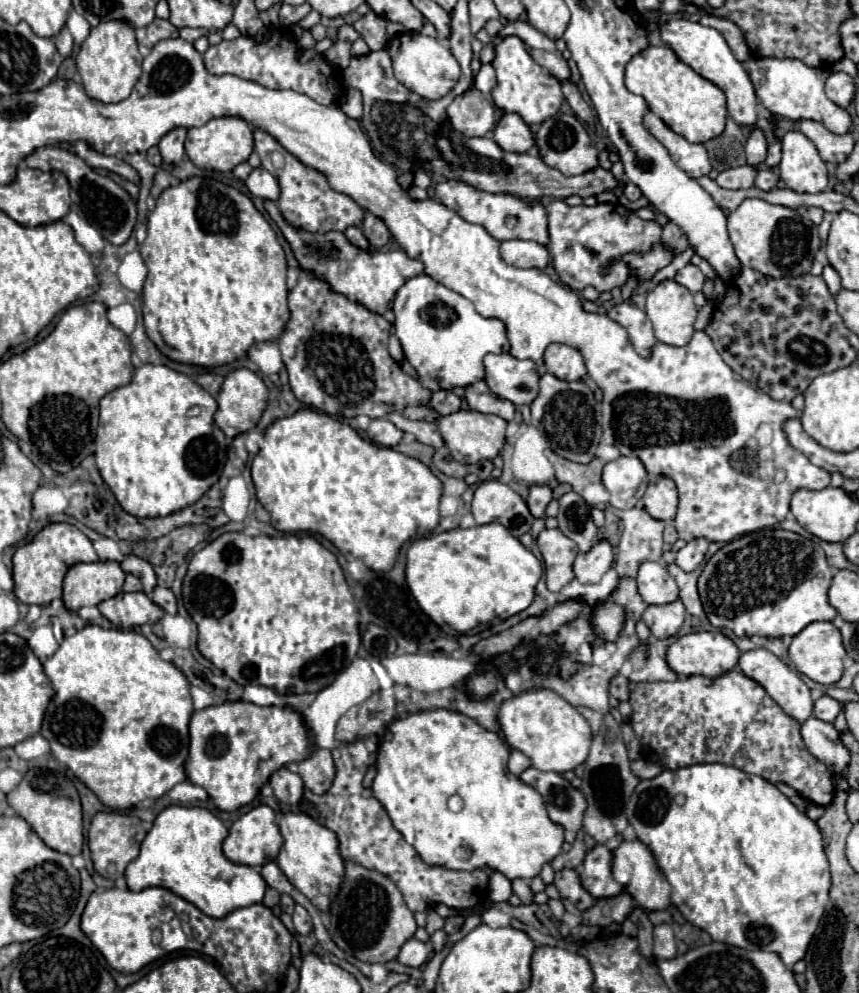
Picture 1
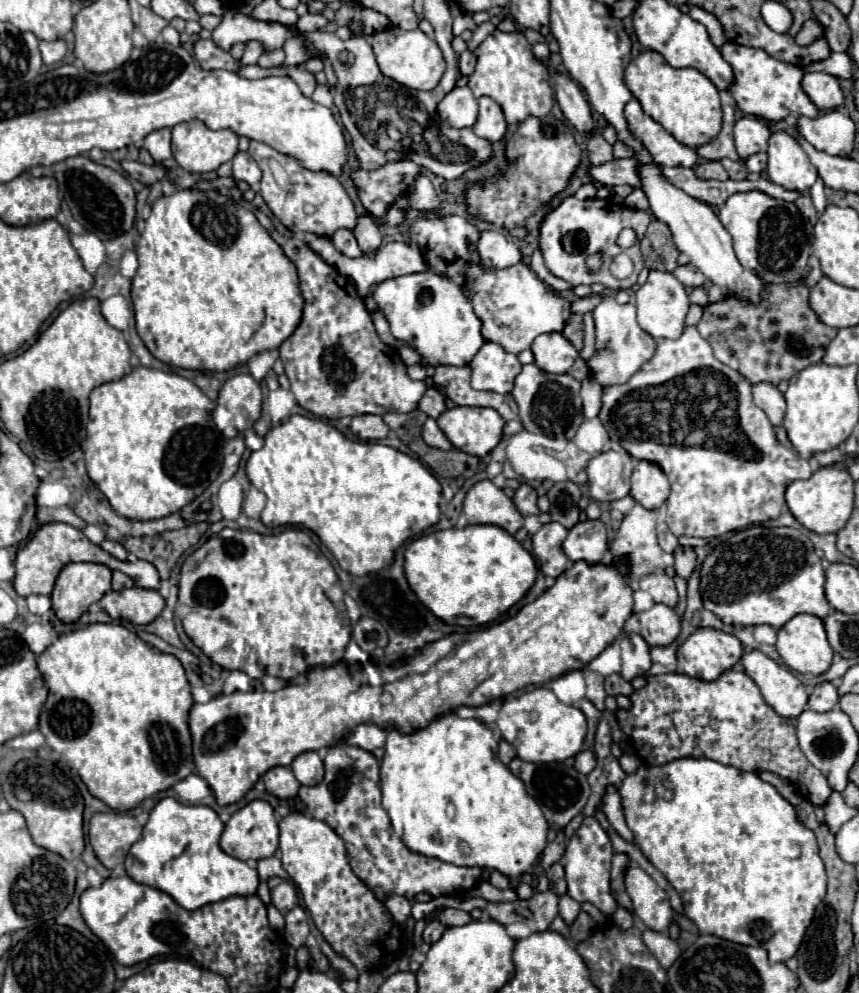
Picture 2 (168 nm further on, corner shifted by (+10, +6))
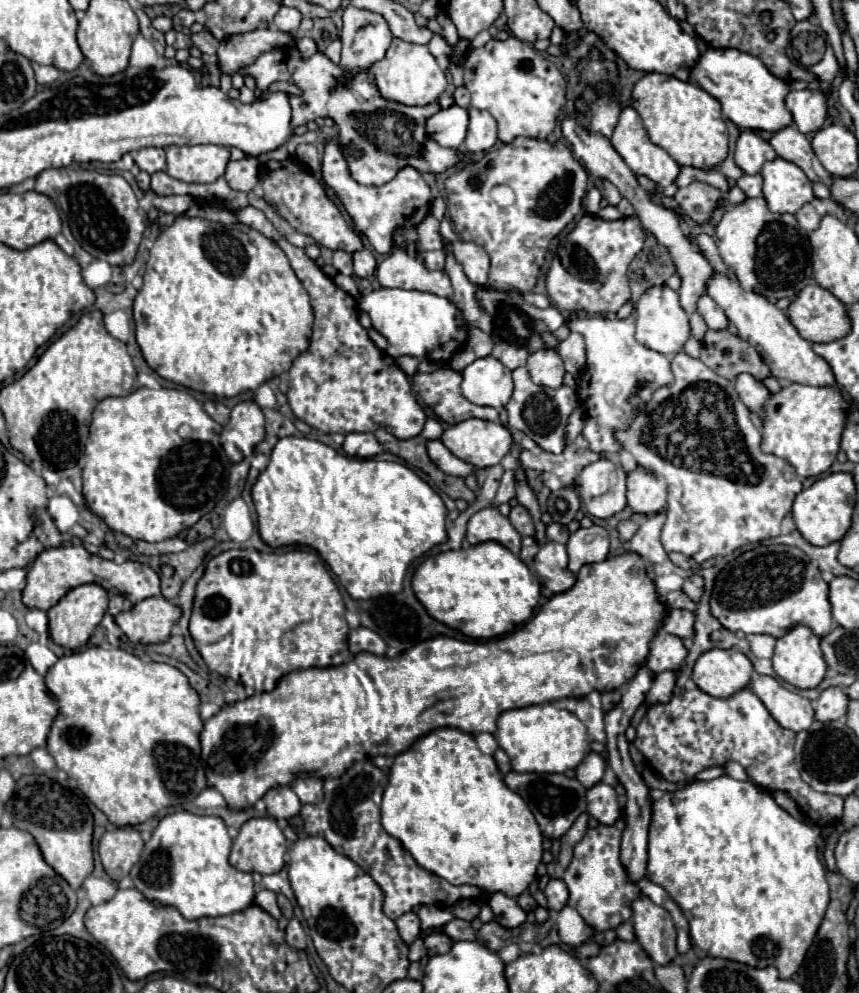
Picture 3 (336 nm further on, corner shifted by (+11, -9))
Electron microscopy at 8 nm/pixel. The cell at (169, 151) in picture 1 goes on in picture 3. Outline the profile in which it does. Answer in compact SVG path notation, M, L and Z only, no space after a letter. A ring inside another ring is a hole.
M142 148L134 154L134 162L140 170L146 170L148 174L166 170L166 152L164 148Z

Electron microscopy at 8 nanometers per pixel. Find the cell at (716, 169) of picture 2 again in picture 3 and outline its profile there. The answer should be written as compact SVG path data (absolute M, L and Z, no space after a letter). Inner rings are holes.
M692 182L686 188L680 188L674 198L680 202L684 212L696 222L708 222L708 216L714 212L716 202L722 198L720 190L706 182Z

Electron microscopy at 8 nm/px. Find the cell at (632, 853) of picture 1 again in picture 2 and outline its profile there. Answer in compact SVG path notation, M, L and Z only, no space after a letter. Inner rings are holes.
M635 865L627 869L625 887L633 901L633 913L641 919L641 923L651 931L665 933L673 919L671 905L667 909L667 893L641 867Z

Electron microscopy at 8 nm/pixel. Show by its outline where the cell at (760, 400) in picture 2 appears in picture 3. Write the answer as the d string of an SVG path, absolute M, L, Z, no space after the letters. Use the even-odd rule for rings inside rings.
M740 374L736 378L734 386L736 386L736 392L740 392L740 398L746 404L746 408L752 414L762 416L764 414L764 404L766 404L766 400L770 396L768 388L762 382L758 382L756 378L752 378L750 374Z

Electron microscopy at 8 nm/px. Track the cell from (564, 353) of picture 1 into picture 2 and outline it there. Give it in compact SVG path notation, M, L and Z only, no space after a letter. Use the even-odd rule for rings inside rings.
M561 333L539 335L531 351L535 355L535 365L547 373L567 373L577 359L577 349Z

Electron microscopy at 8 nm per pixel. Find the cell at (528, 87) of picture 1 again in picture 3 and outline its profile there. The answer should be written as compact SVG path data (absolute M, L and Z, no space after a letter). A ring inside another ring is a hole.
M510 36L504 42L490 40L482 48L474 48L466 54L464 62L464 86L468 88L472 108L488 110L498 122L498 138L512 142L516 136L546 138L566 104L566 82L558 68L544 60L530 44Z

